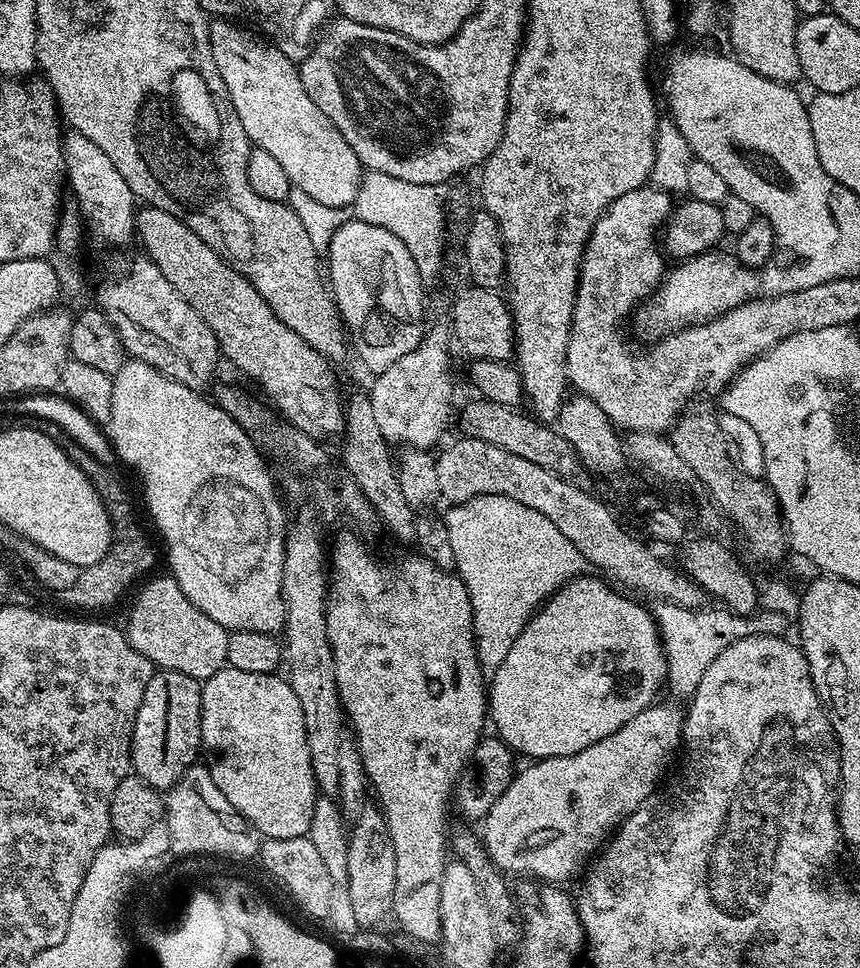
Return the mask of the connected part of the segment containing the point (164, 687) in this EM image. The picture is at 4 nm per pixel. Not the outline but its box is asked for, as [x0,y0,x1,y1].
[131,670,204,790]

